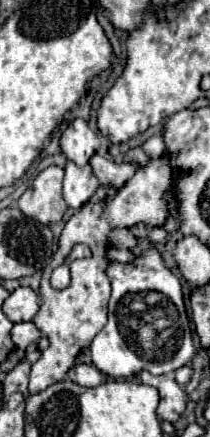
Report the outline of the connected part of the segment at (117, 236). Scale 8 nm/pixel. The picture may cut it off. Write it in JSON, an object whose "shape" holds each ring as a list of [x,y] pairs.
{"shape":[[[125,227],[111,229],[111,231],[109,231],[109,245],[113,245],[113,247],[131,249],[131,247],[135,247],[135,243],[137,243],[135,235],[133,235],[129,229],[125,229]]]}

